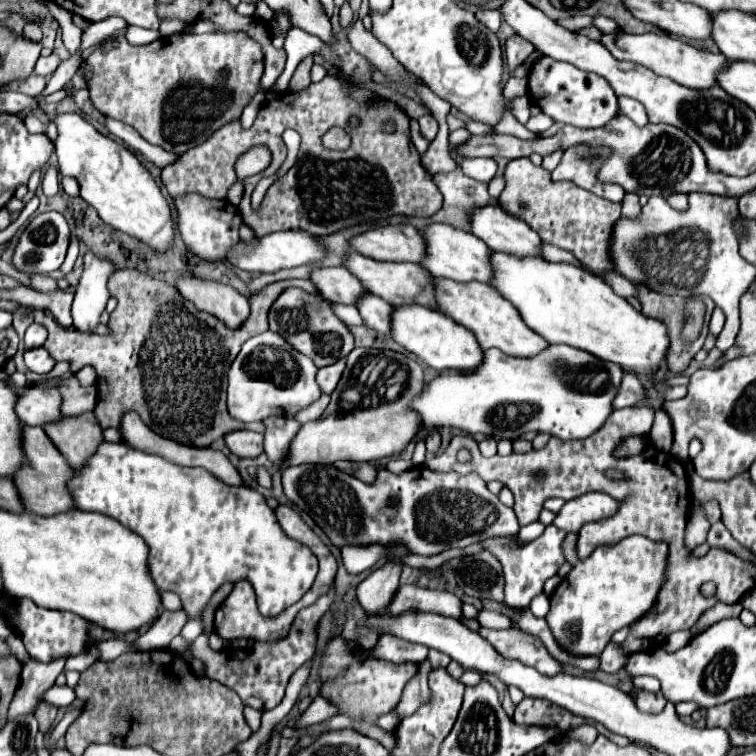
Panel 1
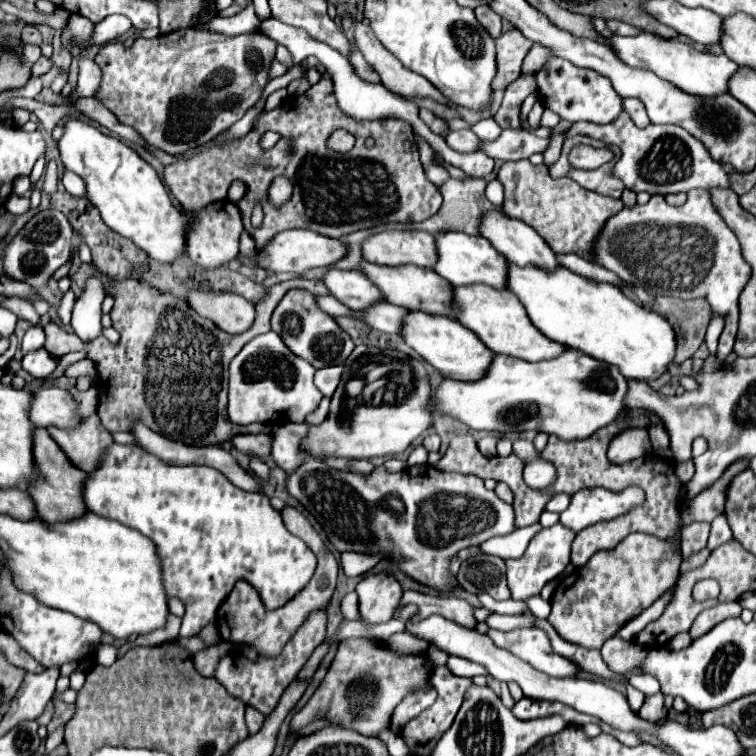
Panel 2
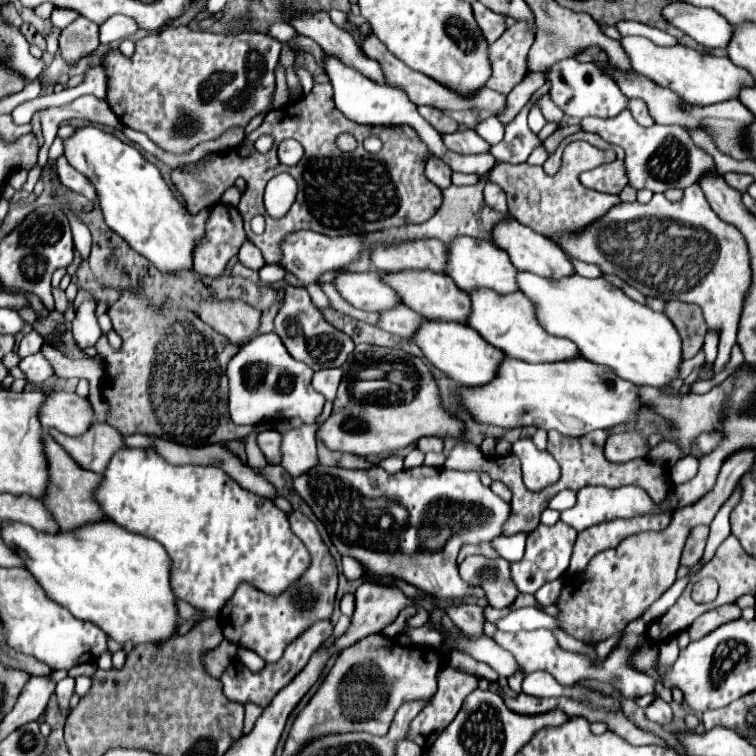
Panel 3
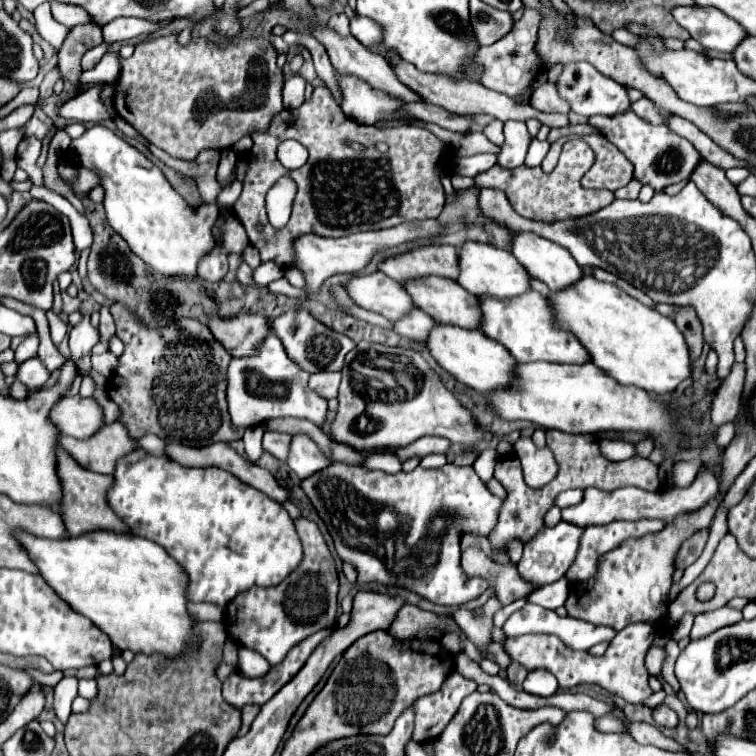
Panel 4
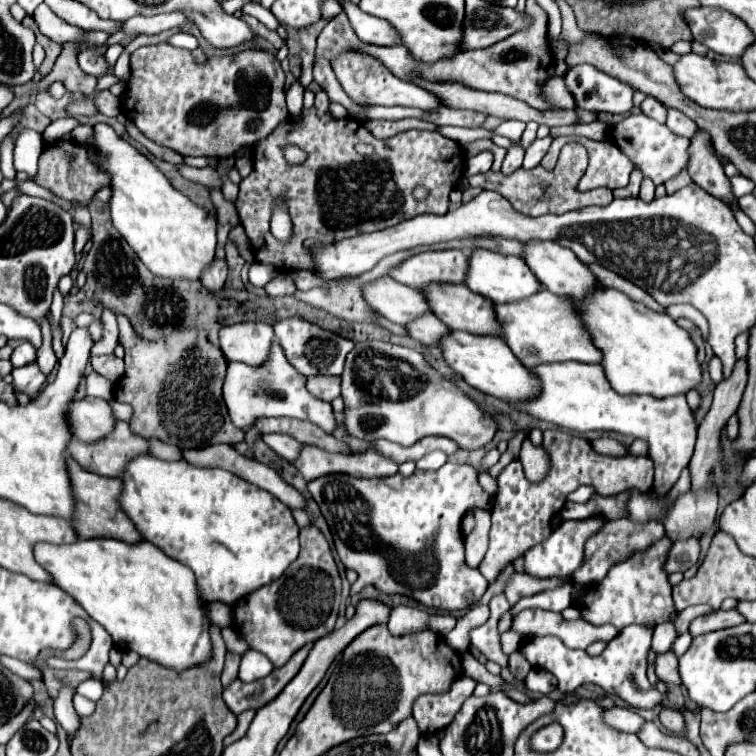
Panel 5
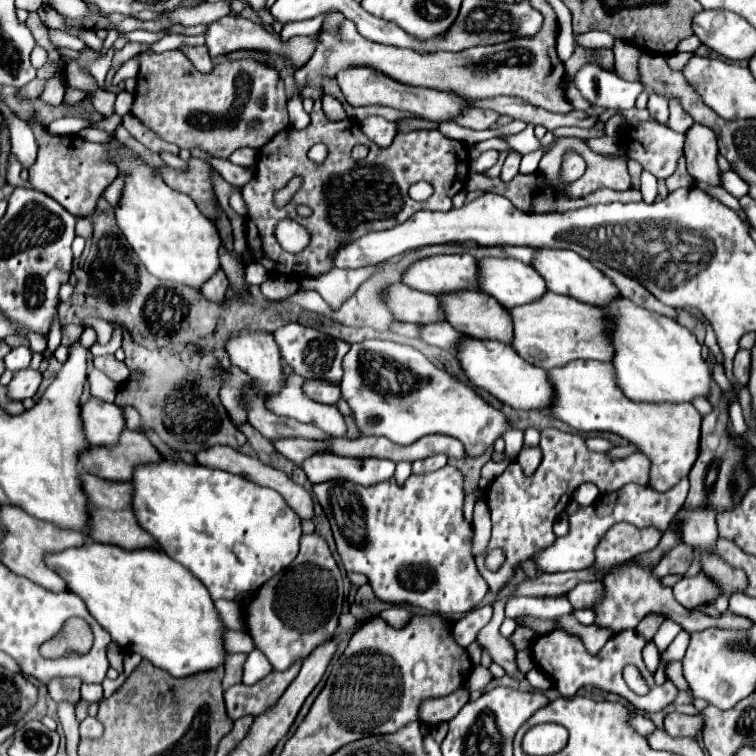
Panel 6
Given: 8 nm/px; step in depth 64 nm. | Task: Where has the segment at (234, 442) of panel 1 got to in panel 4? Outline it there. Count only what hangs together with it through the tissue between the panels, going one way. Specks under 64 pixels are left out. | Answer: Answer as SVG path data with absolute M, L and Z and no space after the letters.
M264 432L262 448L264 448L264 452L272 454L280 462L286 462L286 458L288 458L288 434L282 434L282 432Z

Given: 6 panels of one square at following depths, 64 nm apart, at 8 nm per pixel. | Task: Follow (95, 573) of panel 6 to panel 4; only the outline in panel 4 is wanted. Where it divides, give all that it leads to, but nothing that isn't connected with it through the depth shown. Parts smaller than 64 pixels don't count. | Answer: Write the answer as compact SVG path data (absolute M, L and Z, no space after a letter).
M16 530L16 540L26 548L30 560L34 560L38 574L44 582L78 614L90 618L102 632L106 632L114 646L120 650L132 652L160 652L164 656L174 656L186 648L186 644L194 646L194 622L186 612L186 596L184 596L184 570L168 556L168 552L146 538L128 534L128 532L86 532L76 538L38 538L30 532Z

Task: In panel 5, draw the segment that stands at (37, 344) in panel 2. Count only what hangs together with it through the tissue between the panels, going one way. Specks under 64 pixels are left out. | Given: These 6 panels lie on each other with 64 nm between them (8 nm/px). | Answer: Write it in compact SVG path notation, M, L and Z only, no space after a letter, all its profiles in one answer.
M22 342L20 346L14 348L14 354L12 354L10 360L12 360L14 368L24 366L24 364L28 364L28 362L34 362L34 360L36 360L36 348L34 348L30 342Z

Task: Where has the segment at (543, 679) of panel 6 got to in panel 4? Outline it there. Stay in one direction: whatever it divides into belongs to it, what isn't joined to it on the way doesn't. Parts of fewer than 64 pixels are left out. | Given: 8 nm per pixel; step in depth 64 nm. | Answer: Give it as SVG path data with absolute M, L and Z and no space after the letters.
M534 670L526 676L522 684L524 692L536 694L536 696L552 696L558 692L558 682L548 670Z

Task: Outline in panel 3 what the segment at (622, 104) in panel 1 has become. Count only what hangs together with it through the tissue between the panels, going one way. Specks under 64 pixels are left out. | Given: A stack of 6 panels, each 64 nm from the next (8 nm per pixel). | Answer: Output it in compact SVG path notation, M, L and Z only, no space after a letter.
M628 100L628 110L632 112L634 120L640 126L652 126L654 124L654 120L652 120L652 116L648 116L648 108L642 100Z

